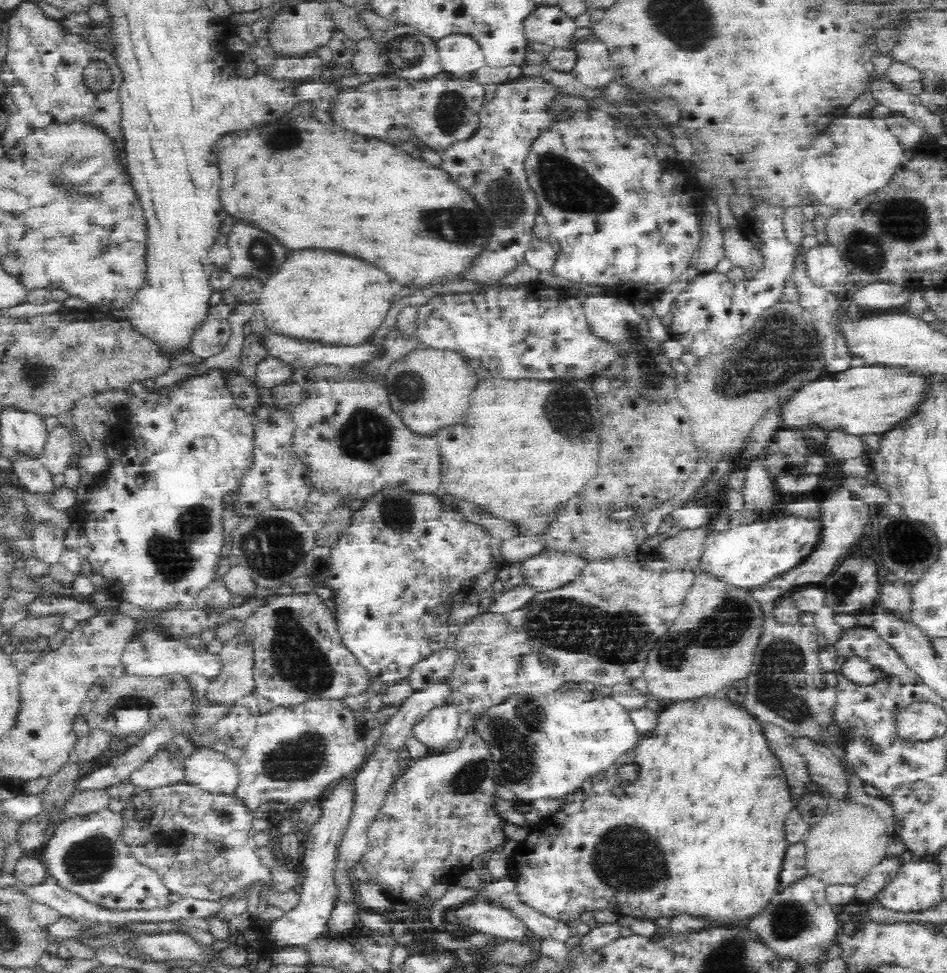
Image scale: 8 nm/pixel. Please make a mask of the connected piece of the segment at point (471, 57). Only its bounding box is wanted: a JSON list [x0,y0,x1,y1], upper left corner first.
[435,33,486,80]

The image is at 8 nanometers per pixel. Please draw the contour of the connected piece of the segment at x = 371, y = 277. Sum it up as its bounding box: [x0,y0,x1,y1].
[258,248,394,346]

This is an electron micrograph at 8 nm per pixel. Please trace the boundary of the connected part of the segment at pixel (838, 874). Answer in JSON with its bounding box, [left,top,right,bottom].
[805,797,895,886]

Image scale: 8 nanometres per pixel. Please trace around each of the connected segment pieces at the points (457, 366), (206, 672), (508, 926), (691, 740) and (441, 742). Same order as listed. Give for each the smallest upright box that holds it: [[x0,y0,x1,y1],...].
[[386,349,478,434],[121,630,221,679],[450,900,529,941],[510,698,794,927],[414,702,459,753]]

